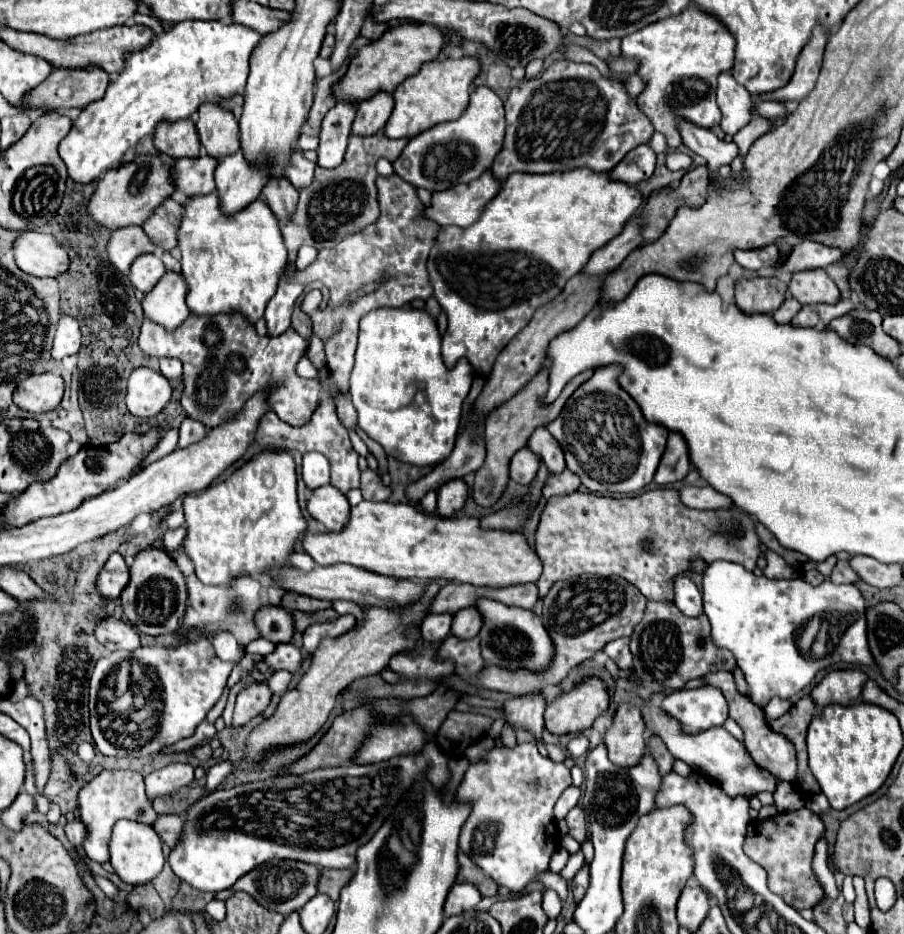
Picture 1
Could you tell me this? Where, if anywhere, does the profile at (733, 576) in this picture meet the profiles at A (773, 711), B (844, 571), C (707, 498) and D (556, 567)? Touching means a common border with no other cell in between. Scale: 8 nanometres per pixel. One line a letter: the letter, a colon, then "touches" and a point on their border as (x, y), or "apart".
A: touches (774, 697)
B: touches (840, 583)
C: apart
D: touches (734, 562)

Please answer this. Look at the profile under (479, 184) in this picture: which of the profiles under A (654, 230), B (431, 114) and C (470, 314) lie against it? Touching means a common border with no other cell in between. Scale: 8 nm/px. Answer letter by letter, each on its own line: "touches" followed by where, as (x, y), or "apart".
A: apart
B: apart
C: touches (480, 213)

